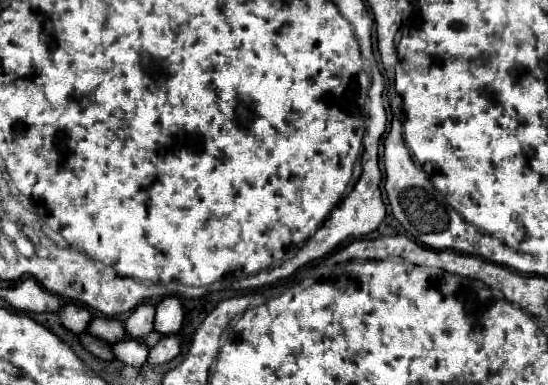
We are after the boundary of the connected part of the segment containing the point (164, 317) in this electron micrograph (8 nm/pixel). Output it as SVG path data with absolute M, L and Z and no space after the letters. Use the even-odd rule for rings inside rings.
M164 297L156 305L156 317L154 317L154 331L160 335L172 335L178 333L184 321L182 303L176 297Z

